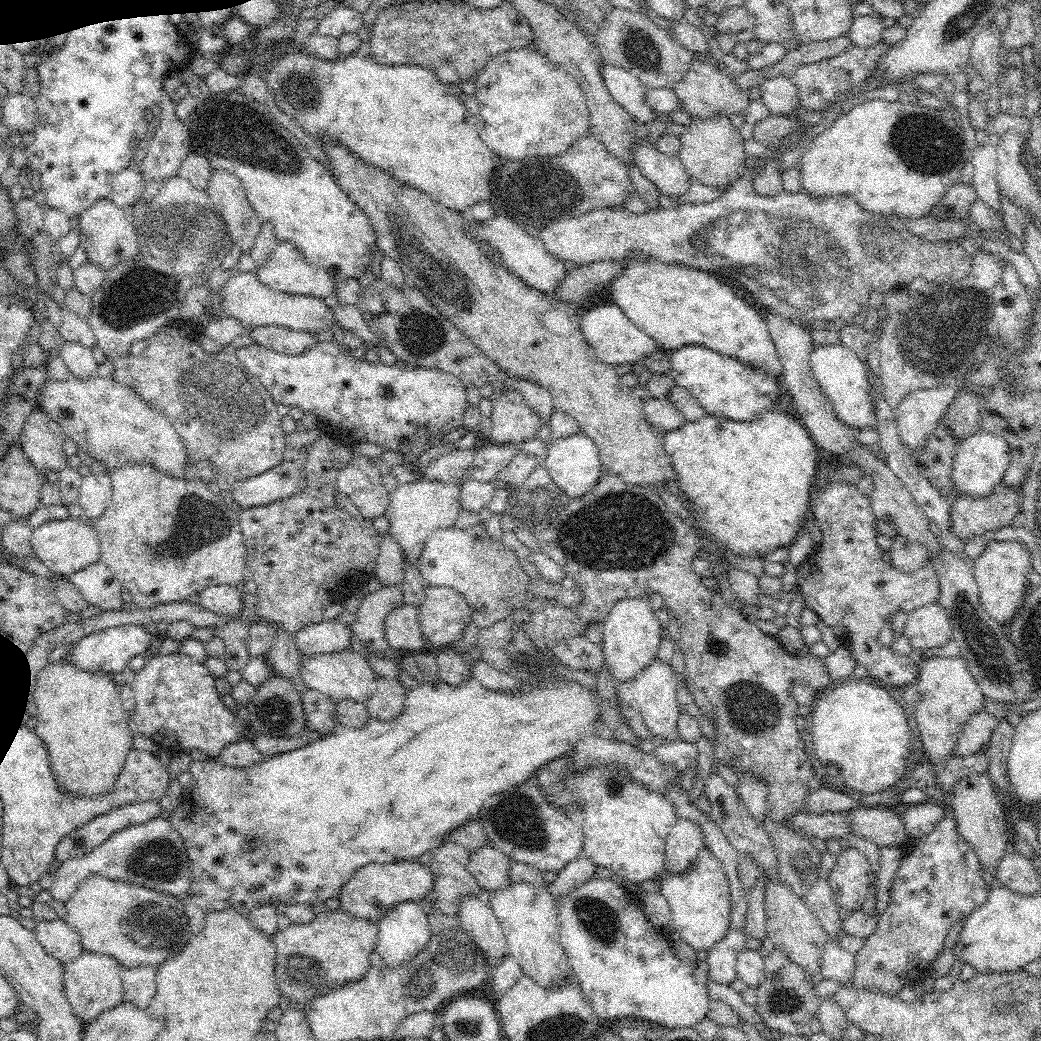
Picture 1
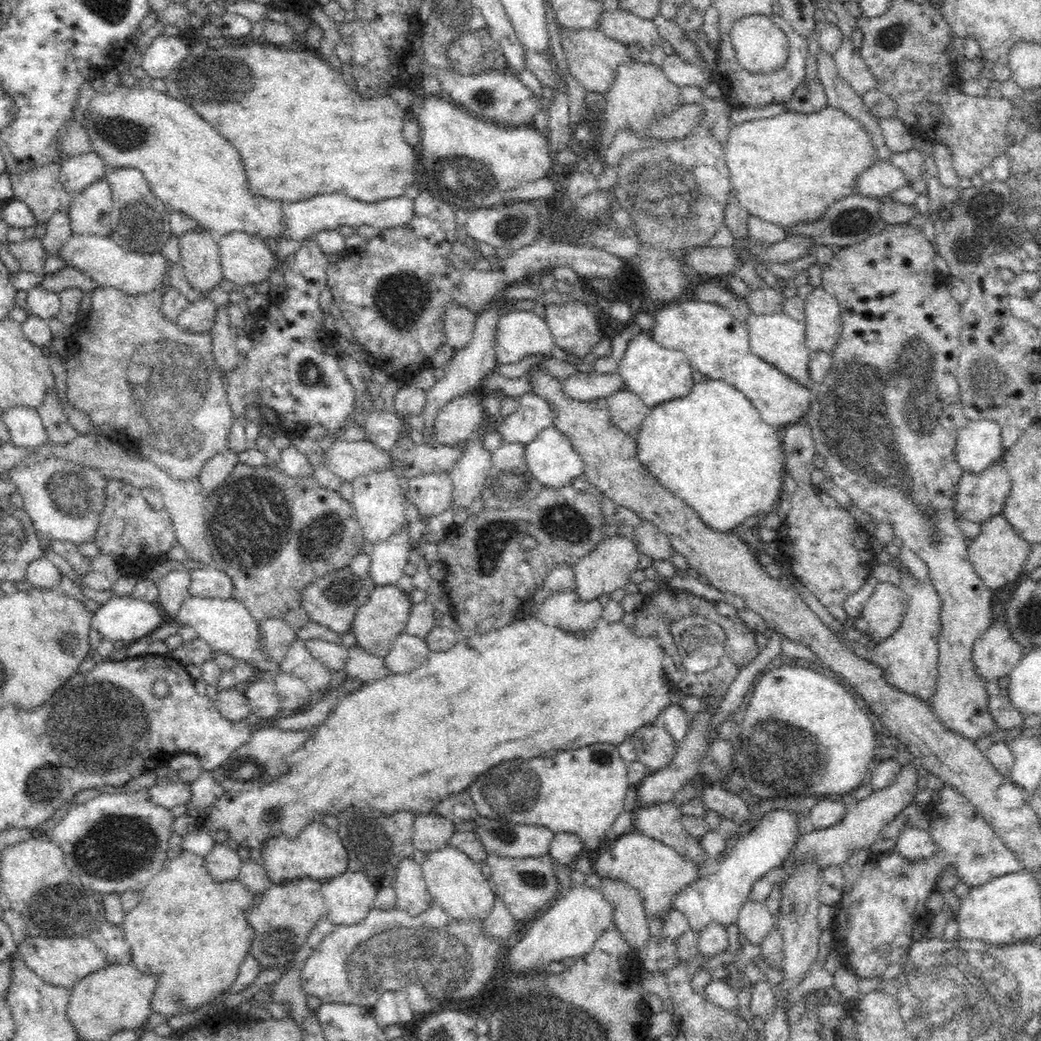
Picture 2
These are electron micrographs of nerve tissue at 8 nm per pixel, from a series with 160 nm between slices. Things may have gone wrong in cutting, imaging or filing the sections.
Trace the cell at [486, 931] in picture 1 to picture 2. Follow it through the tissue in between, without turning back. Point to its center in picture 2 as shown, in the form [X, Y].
[413, 897]

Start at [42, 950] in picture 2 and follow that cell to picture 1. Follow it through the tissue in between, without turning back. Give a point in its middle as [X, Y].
[93, 983]

